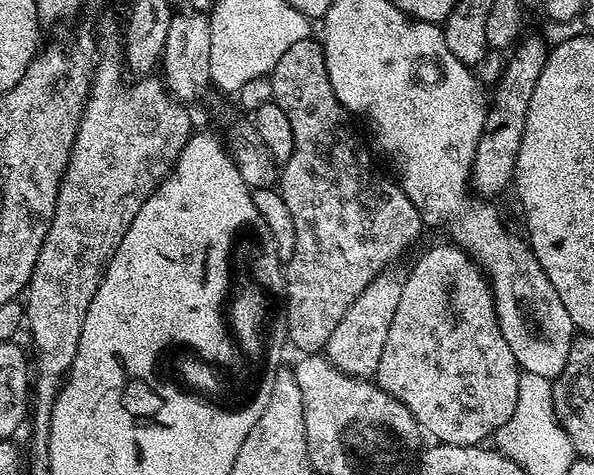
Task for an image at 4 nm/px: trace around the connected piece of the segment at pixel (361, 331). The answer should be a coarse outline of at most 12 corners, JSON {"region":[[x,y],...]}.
{"region":[[403,272],[380,273],[327,340],[349,377],[375,378]]}

